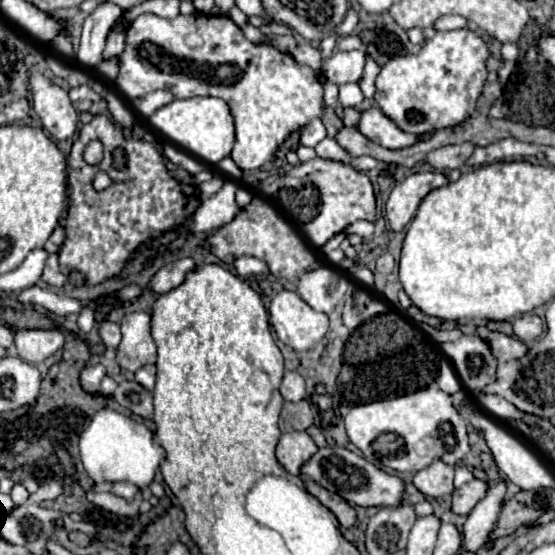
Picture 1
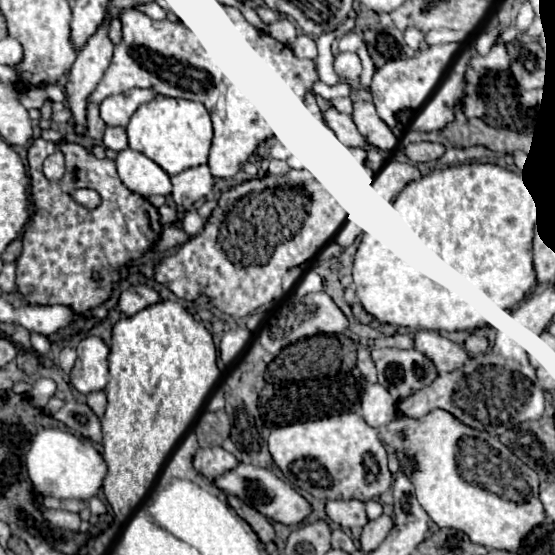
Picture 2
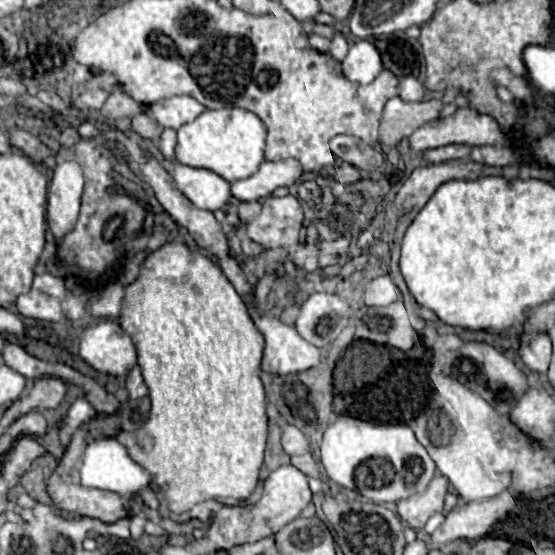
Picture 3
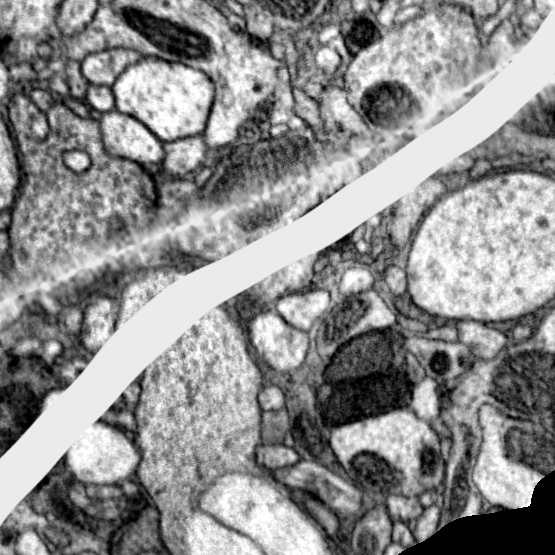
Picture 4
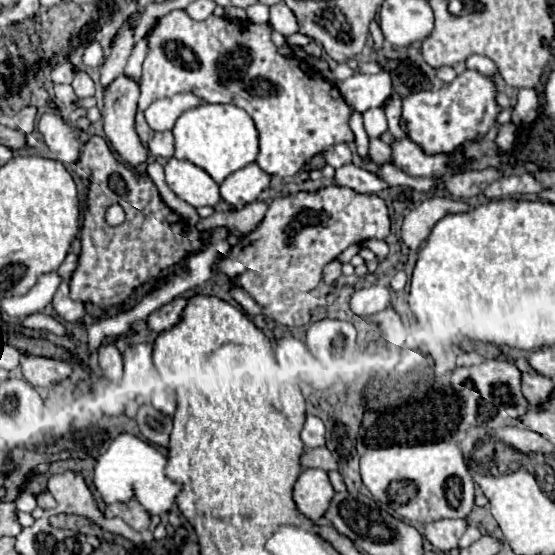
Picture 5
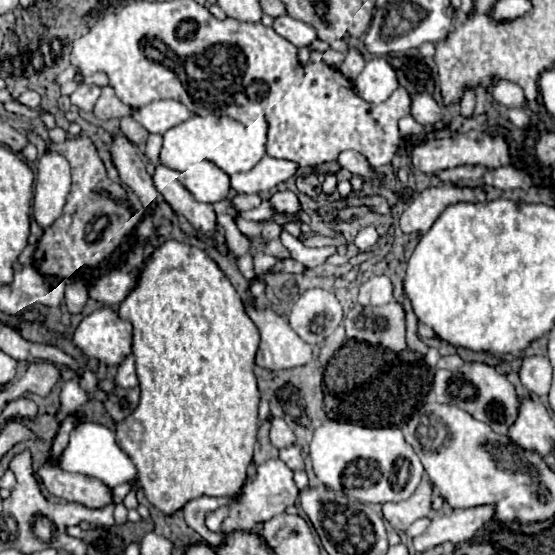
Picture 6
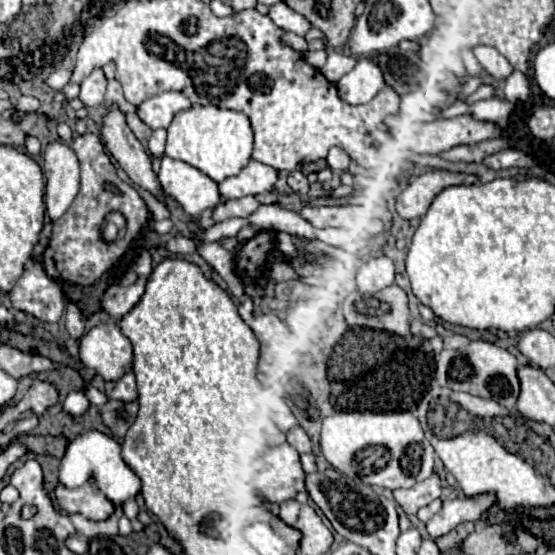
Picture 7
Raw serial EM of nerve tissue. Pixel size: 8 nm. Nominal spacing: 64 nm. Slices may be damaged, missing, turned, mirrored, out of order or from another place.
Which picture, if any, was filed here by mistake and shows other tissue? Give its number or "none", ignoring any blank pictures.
none

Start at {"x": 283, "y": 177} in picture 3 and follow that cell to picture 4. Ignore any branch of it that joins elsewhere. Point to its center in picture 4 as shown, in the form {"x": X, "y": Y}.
{"x": 182, "y": 158}

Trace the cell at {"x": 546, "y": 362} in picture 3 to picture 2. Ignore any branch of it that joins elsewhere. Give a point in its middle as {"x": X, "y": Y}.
{"x": 477, "y": 344}

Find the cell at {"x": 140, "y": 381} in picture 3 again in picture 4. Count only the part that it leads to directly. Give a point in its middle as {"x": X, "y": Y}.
{"x": 131, "y": 392}

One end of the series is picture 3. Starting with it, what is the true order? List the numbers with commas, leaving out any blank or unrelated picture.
3, 6, 7, 5, 1, 2, 4

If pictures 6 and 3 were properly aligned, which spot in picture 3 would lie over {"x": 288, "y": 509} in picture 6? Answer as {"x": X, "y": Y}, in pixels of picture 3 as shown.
{"x": 302, "y": 513}

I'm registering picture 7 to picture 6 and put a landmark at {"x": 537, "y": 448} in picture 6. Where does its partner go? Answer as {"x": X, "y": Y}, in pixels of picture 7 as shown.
{"x": 547, "y": 424}

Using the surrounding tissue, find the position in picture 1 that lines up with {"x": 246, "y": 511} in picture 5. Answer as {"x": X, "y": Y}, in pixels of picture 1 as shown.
{"x": 232, "y": 477}

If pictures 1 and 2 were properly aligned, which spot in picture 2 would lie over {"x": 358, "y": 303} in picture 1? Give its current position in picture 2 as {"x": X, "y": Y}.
{"x": 283, "y": 323}

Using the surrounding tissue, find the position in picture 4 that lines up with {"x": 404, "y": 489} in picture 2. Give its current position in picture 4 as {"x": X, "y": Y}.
{"x": 455, "y": 474}

